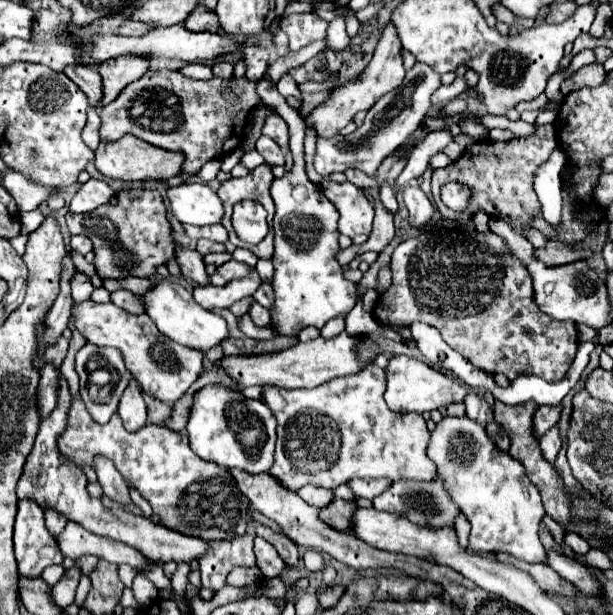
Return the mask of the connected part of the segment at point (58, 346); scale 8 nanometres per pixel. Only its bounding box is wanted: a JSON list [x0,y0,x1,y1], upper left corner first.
[42,337,68,366]

